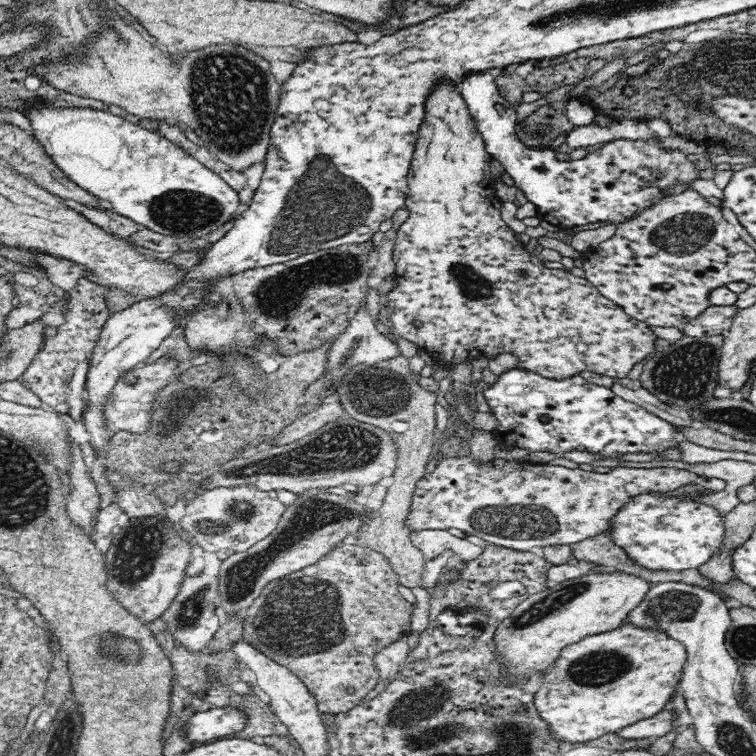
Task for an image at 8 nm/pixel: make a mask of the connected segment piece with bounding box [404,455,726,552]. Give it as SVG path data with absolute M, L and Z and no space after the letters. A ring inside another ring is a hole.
M470 455L459 456L442 460L416 484L404 524L411 531L416 532L458 528L466 535L478 536L490 544L528 552L530 548L536 548L536 546L546 548L546 546L556 546L556 544L573 545L586 538L607 532L618 509L634 496L642 493L670 492L686 485L697 485L709 492L719 492L726 487L726 483L720 478L705 478L688 470L672 467L615 467L607 473L598 473L548 463L524 462L522 464L517 460L495 458L484 462L474 460Z

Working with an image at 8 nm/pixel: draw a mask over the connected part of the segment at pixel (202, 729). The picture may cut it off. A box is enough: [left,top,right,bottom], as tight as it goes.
[183,706,247,742]

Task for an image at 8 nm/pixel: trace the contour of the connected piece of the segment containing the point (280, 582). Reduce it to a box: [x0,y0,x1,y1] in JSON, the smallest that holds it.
[241,542,413,713]

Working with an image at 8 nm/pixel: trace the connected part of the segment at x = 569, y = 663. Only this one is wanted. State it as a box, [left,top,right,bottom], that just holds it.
[534,624,688,745]

